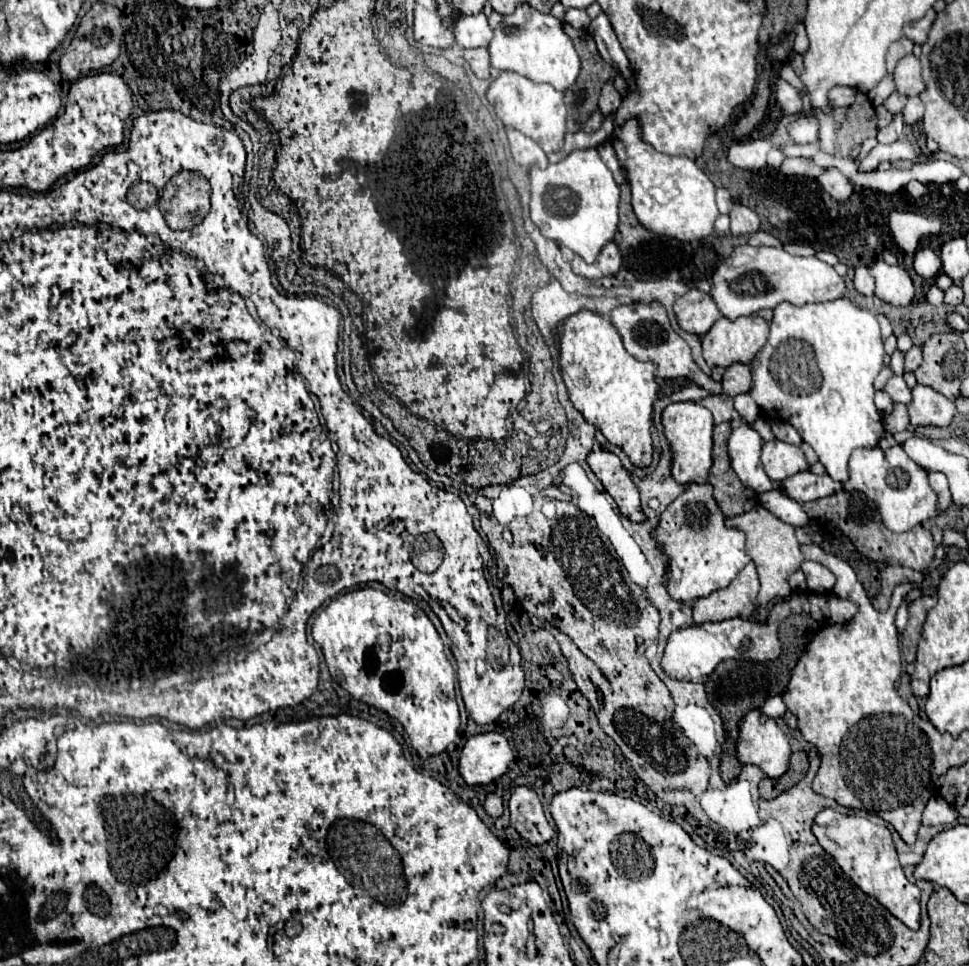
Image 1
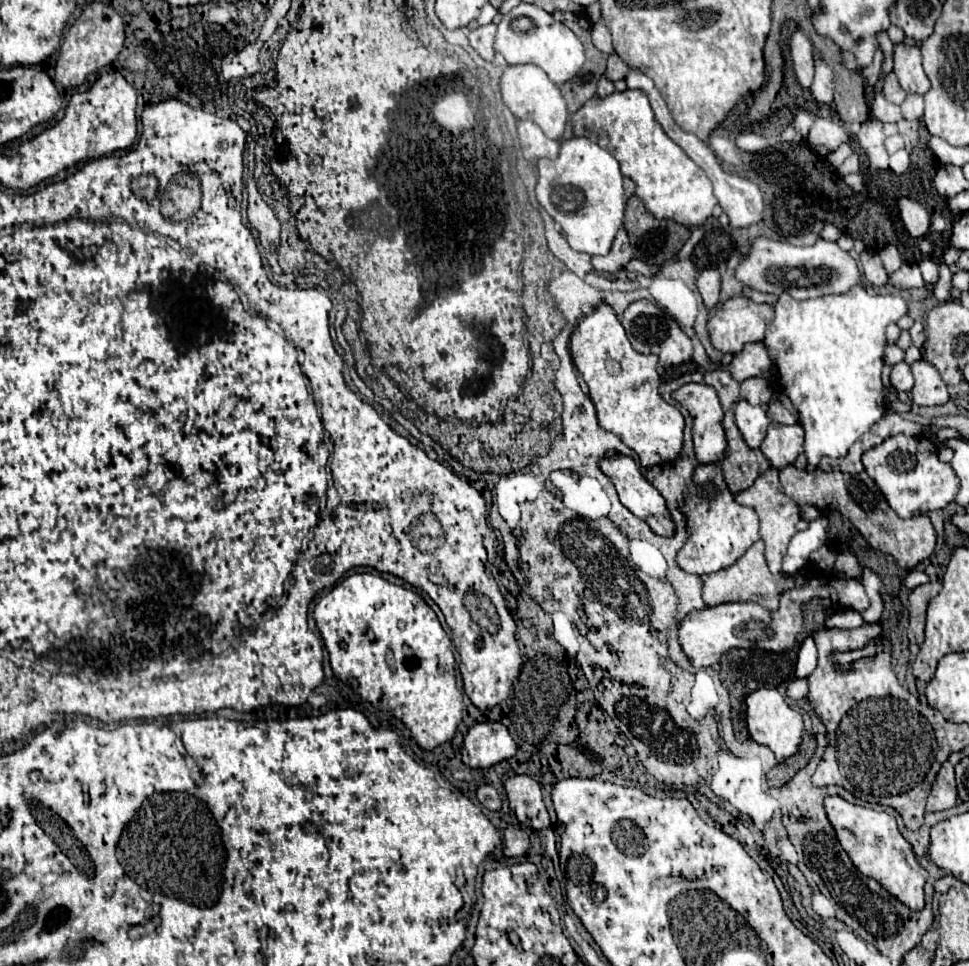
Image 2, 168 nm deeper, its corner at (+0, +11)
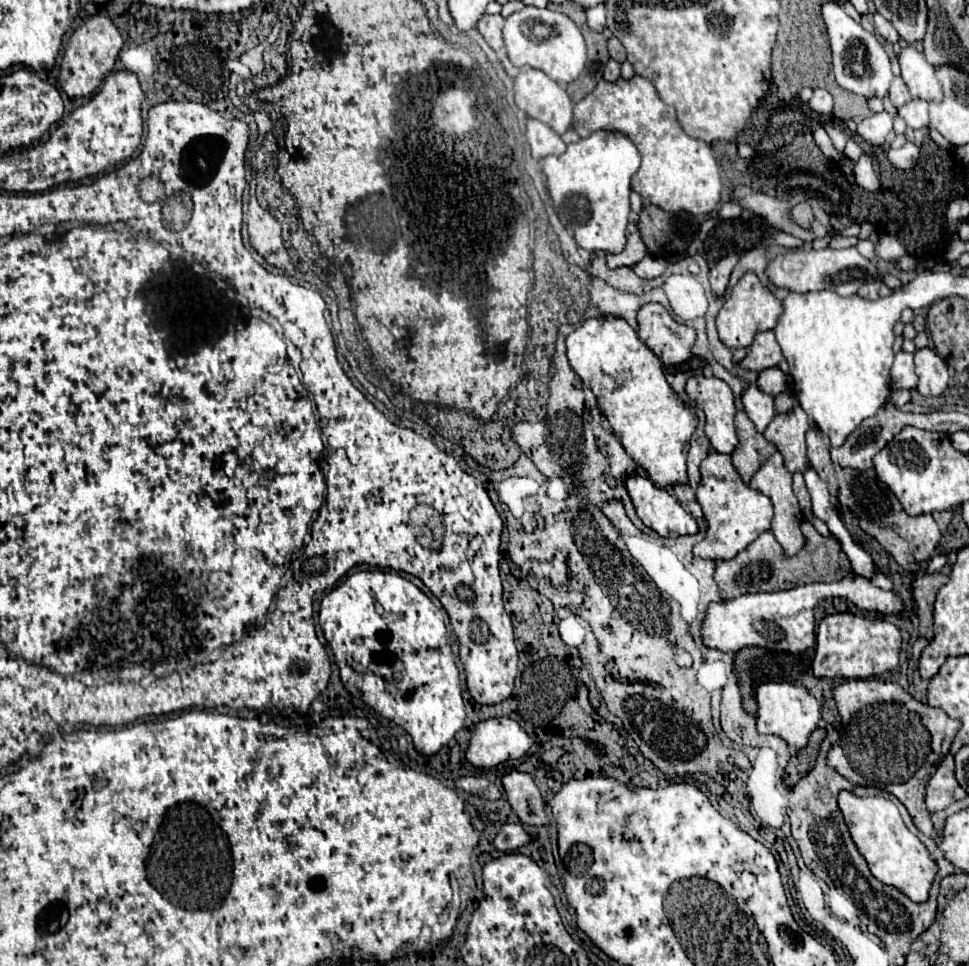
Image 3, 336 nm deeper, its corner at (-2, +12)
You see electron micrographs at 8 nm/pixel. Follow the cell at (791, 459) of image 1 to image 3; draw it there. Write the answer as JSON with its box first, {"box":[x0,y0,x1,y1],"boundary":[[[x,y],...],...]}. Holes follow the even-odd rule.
{"box":[765,407,809,471],"boundary":[[[795,407],[791,413],[775,415],[775,419],[765,429],[765,439],[777,447],[785,459],[785,467],[795,471],[805,471],[807,463],[807,443],[805,433],[809,431],[807,415],[801,407]]]}

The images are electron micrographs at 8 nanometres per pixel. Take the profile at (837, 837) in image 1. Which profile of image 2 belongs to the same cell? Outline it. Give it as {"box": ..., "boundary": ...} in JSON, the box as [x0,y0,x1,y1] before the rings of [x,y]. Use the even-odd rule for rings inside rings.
{"box":[825,796,929,910],"boundary":[[[827,796],[825,798],[827,816],[837,832],[837,838],[853,864],[865,874],[877,880],[887,892],[899,898],[907,908],[921,910],[925,906],[923,900],[923,886],[929,878],[929,872],[917,862],[911,844],[901,836],[897,822],[887,812],[877,812],[873,808],[855,806],[841,796]]]}

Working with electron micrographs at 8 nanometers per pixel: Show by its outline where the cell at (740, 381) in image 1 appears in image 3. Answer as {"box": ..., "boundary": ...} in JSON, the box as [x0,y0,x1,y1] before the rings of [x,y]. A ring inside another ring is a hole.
{"box":[739,331,783,371],"boundary":[[[765,331],[755,335],[747,357],[739,365],[747,371],[763,371],[763,369],[775,367],[781,359],[783,359],[783,353],[779,343],[775,341],[773,331]]]}

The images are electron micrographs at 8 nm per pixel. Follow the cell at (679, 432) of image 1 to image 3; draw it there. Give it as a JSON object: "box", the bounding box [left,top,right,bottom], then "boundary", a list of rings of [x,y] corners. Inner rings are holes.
{"box":[685,375,739,455],"boundary":[[[699,375],[687,381],[685,393],[703,409],[707,417],[705,435],[711,449],[731,455],[739,441],[735,435],[735,403],[729,385],[717,377]]]}

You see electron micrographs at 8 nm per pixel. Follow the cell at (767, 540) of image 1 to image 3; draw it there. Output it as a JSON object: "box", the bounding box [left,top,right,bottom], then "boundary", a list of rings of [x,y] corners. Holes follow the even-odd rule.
{"box":[749,453,805,557],"boundary":[[[773,453],[771,459],[753,475],[751,483],[749,483],[751,489],[767,495],[775,507],[775,517],[773,517],[773,523],[771,523],[771,531],[775,535],[775,539],[779,541],[779,545],[783,547],[785,555],[787,557],[793,557],[805,543],[805,537],[801,535],[799,531],[799,525],[801,525],[801,509],[799,509],[799,503],[791,491],[791,473],[785,469],[783,465],[783,457],[779,453]]]}

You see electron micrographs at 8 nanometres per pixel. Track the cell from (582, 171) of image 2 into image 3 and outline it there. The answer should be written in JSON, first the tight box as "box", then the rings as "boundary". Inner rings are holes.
{"box":[543,131,641,253],"boundary":[[[595,131],[593,135],[579,139],[577,143],[567,145],[563,155],[549,155],[543,161],[543,173],[547,177],[547,189],[553,201],[553,209],[559,215],[561,223],[573,231],[573,237],[579,247],[587,251],[605,251],[617,253],[625,247],[625,229],[629,223],[629,191],[631,177],[639,169],[641,157],[635,145],[621,133],[613,131]]]}

